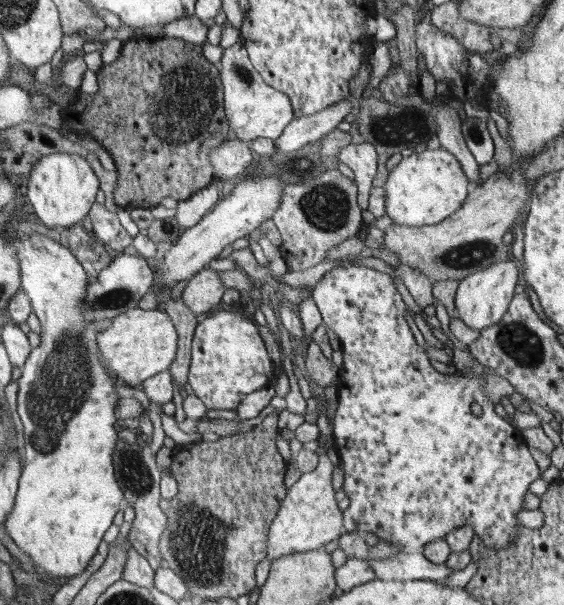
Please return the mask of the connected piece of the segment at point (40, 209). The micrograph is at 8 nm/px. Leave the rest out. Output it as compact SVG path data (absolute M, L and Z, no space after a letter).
M52 153L43 156L30 171L27 199L33 207L33 218L49 229L62 231L79 223L95 203L99 181L85 157L71 153Z

